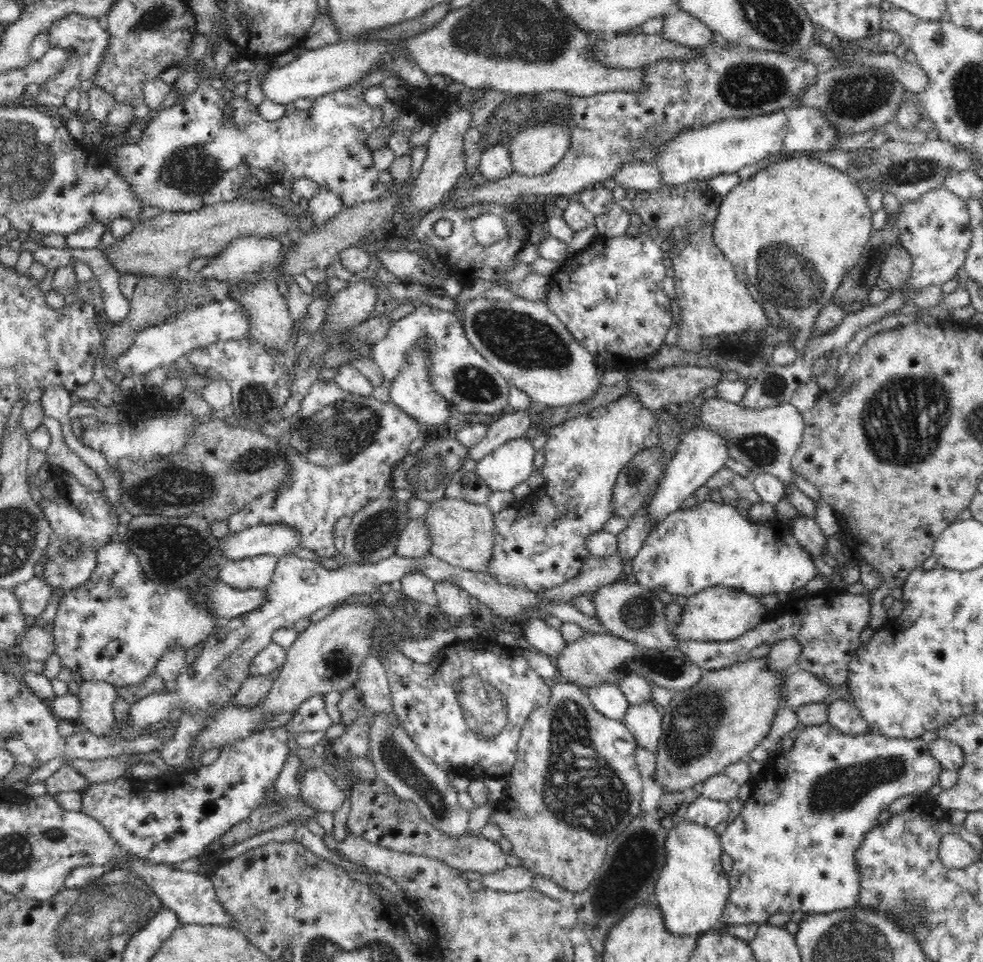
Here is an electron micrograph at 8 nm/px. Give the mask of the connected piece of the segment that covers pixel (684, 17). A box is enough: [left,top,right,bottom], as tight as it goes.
[661,10,716,50]

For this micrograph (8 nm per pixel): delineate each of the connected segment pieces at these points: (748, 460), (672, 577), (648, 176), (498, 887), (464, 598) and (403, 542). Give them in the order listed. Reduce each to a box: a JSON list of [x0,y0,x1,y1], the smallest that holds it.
[[685,397,805,486],[632,485,818,598],[610,160,662,192],[482,866,536,892],[434,580,472,618],[394,516,432,558]]

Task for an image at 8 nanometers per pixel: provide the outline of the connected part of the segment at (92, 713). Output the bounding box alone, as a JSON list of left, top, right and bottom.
[74,679,117,736]

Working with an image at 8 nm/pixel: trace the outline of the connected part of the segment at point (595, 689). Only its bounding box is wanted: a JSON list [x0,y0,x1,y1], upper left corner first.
[586,682,630,721]

